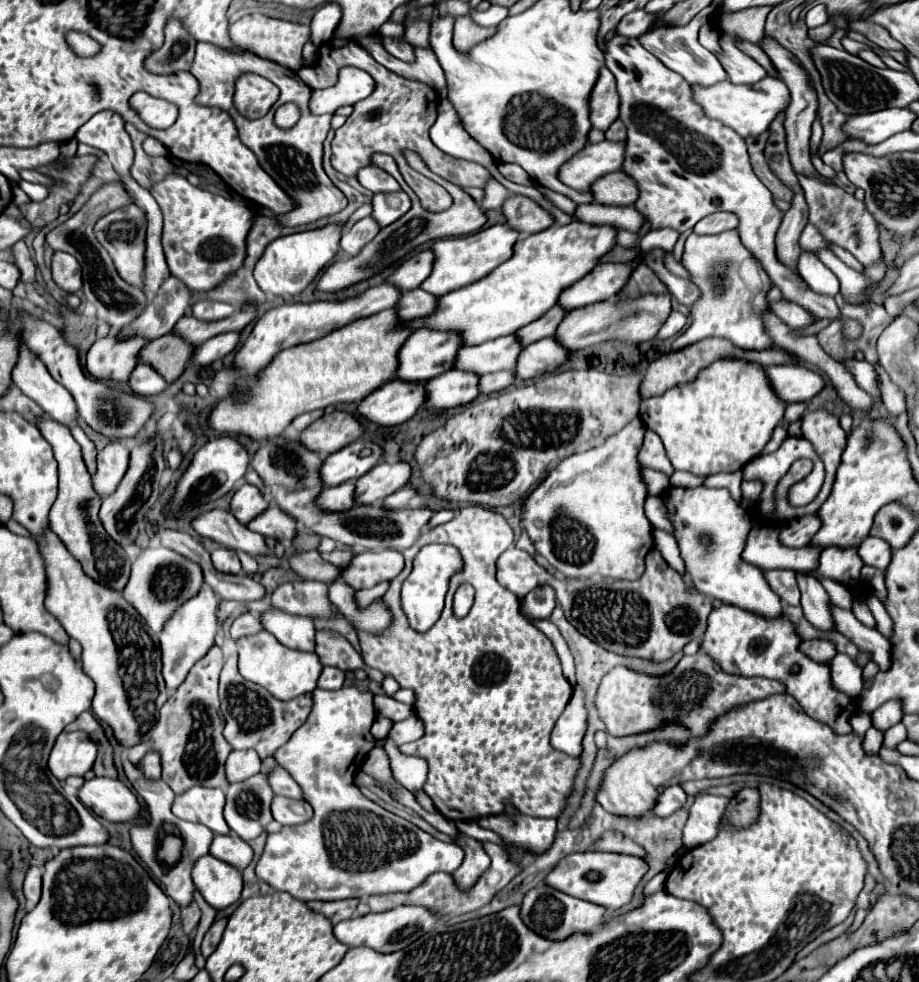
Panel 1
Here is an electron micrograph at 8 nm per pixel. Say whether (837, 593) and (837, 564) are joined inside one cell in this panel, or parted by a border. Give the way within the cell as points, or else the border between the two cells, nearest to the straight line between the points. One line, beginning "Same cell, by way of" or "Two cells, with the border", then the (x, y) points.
Two cells, with the border (820, 581), (821, 579), (831, 579), (831, 581), (841, 583), (854, 596)

